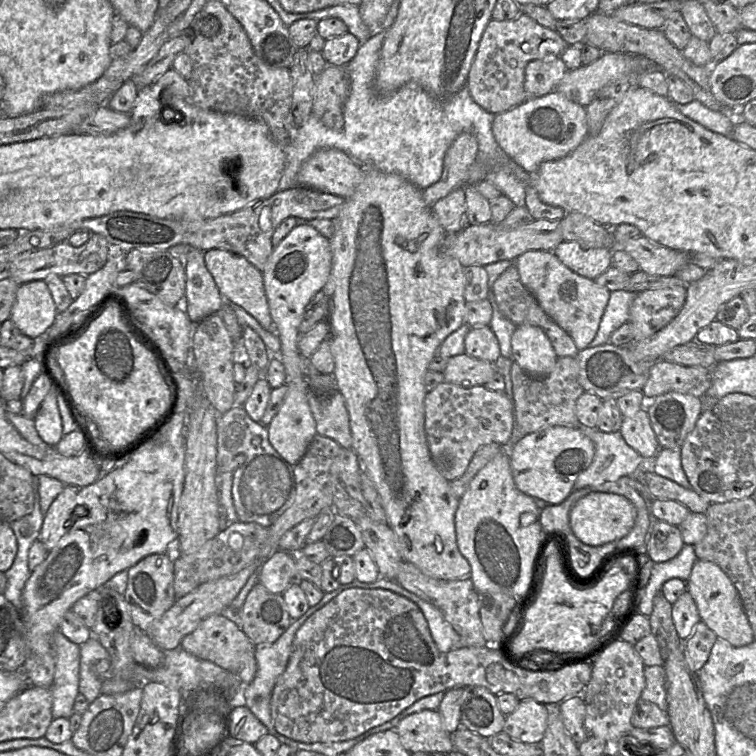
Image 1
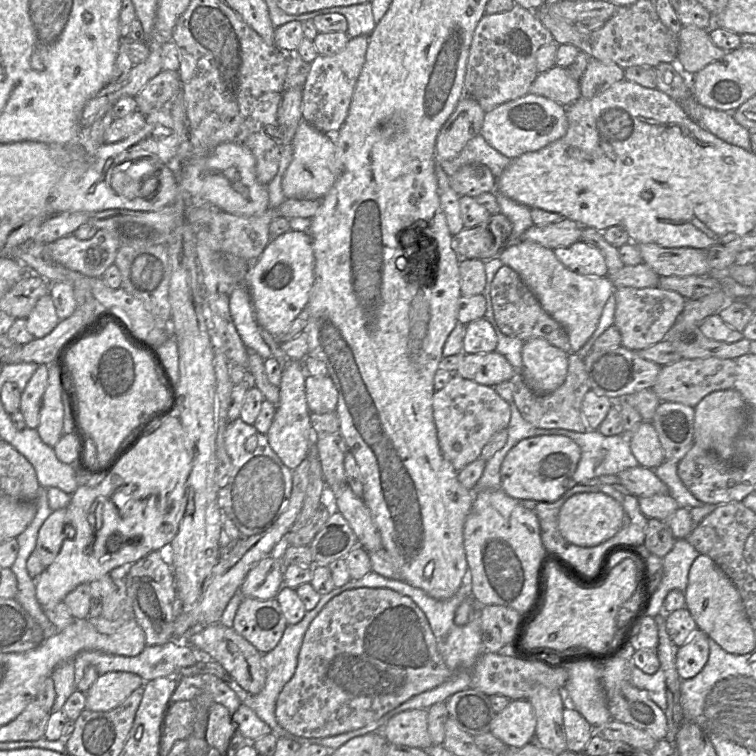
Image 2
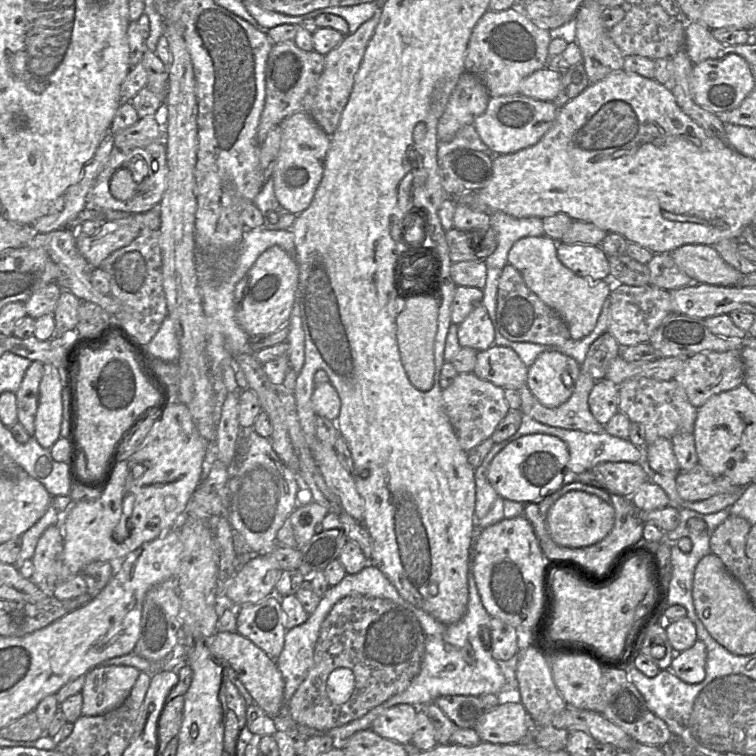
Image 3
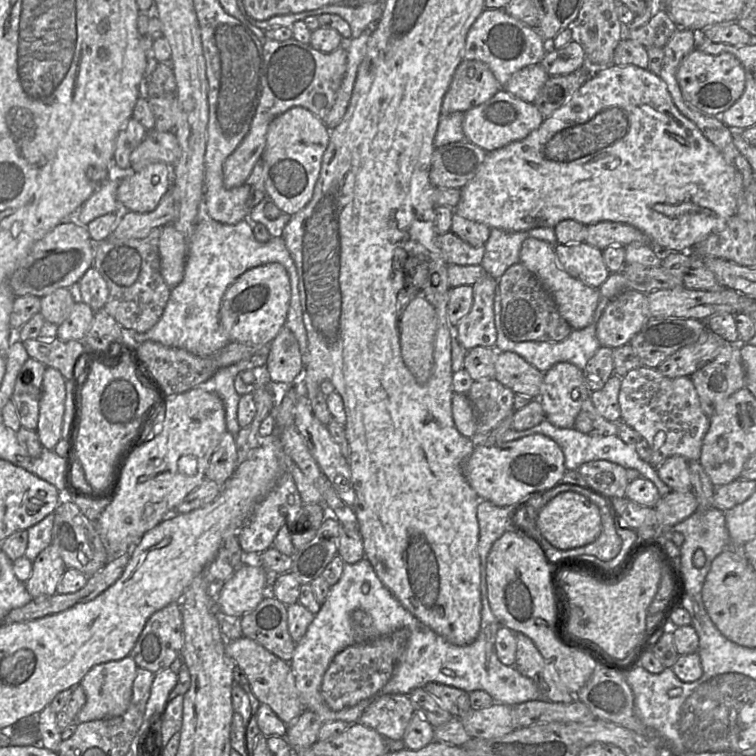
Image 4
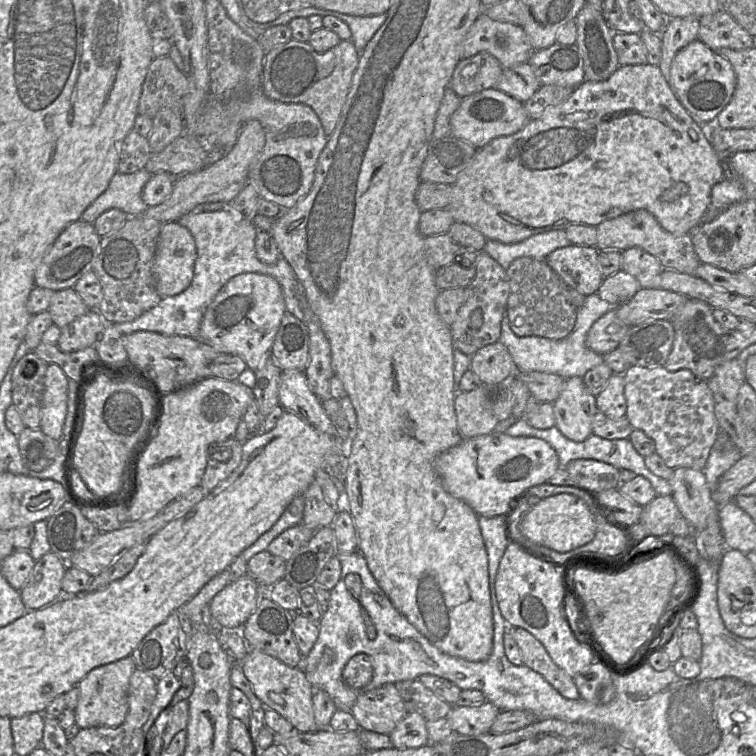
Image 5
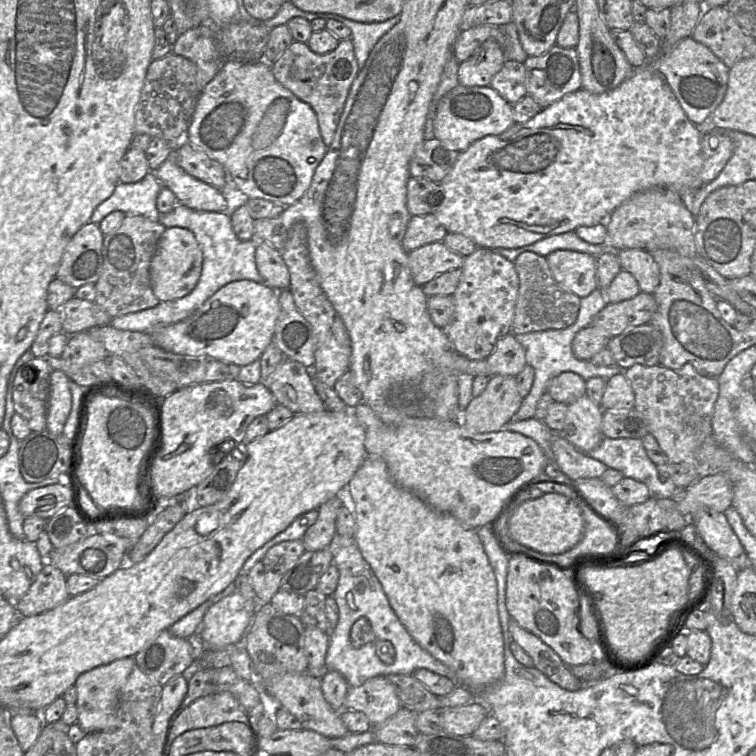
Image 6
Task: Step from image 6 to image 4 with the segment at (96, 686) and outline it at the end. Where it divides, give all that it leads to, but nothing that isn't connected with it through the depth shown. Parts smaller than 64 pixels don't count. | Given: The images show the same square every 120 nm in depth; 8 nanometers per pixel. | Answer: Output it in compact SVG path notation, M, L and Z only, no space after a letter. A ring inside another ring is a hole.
M129 655L121 660L101 663L91 668L80 683L86 696L86 702L78 712L74 722L78 725L83 722L123 715L130 704L137 670L138 666Z

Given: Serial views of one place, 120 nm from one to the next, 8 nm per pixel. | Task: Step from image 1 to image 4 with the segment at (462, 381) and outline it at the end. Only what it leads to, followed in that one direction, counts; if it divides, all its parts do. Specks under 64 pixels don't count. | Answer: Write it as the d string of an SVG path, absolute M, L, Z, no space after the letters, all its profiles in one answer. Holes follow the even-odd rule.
M514 352L497 353L494 378L515 394L538 399L543 374Z

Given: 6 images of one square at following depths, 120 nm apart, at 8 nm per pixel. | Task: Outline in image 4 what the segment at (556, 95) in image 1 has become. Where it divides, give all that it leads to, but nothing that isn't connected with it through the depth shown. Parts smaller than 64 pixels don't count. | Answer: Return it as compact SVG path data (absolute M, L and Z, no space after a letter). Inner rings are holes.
M501 88L488 101L464 113L463 131L467 141L487 153L526 138L544 119L533 103L525 102Z

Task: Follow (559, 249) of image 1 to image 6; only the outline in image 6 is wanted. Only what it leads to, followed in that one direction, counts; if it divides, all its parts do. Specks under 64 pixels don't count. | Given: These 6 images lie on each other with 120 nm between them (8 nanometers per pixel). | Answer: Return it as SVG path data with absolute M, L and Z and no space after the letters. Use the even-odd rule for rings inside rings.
M556 250L546 259L556 282L579 298L598 288L597 257L584 252Z

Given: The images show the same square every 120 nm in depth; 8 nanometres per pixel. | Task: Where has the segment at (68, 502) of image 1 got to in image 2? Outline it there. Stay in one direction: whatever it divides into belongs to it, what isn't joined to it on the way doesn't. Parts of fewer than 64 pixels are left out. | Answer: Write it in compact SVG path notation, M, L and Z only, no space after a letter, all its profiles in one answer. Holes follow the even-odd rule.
M66 508L52 512L39 530L34 552L44 568L53 563L66 538L66 512Z

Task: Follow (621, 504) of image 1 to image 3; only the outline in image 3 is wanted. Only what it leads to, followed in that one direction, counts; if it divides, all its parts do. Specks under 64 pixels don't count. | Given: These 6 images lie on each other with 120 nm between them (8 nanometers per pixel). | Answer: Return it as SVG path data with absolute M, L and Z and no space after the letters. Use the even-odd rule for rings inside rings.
M570 491L558 498L547 512L547 530L552 540L570 548L594 545L612 530L615 520L613 507L600 497L583 491Z

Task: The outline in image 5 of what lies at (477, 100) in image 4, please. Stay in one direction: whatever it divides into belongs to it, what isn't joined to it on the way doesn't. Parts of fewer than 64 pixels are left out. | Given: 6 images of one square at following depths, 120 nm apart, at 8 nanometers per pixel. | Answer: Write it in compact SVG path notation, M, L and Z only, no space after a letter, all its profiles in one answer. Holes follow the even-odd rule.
M480 52L459 61L449 87L463 99L484 90L496 88L503 69L497 58L488 52Z

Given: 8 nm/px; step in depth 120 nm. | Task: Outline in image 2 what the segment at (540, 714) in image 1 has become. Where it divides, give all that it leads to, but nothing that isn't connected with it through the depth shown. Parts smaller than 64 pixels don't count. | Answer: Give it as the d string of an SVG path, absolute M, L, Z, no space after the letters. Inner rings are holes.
M512 700L509 705L497 713L492 721L490 732L510 748L521 748L535 739L537 720L529 700Z

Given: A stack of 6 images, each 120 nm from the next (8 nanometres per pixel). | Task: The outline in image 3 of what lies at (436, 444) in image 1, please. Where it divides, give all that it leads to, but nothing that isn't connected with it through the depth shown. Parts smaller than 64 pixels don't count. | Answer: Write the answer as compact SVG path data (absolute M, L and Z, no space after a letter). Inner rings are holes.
M458 373L453 382L442 391L442 398L458 442L466 452L490 438L510 410L504 389L478 378L473 373Z

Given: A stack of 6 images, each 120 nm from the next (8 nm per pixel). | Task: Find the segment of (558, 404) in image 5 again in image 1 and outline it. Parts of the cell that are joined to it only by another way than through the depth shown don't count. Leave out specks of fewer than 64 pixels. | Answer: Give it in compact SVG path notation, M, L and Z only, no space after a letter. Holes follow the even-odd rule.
M529 324L516 326L511 337L511 348L513 361L534 377L550 374L558 359L544 331Z

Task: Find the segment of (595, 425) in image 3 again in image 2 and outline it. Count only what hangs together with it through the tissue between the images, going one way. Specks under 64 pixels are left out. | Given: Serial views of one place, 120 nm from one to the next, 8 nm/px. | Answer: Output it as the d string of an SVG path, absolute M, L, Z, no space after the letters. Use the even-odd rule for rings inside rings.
M568 353L568 371L563 384L547 395L535 394L525 383L519 370L510 382L513 384L513 401L525 421L541 429L565 429L579 433L589 430L582 415L581 406L585 394L590 390L589 379L583 359L576 353Z

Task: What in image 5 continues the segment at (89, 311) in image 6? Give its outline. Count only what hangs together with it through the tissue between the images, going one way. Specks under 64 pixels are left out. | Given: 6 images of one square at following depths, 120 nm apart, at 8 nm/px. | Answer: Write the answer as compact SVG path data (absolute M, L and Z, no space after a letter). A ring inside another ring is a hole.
M74 288L56 291L48 308L53 324L59 328L65 327L89 310Z

